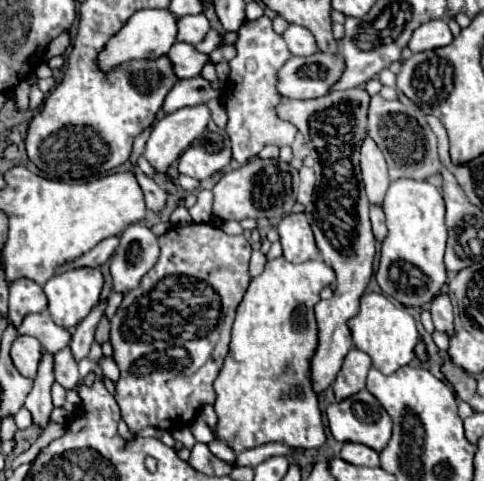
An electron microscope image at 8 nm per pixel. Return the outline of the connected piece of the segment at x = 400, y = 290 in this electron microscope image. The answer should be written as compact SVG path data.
M398 179L390 183L386 193L384 215L388 237L382 243L376 281L384 295L390 295L394 301L408 307L426 307L446 283L446 269L442 261L446 247L442 193L428 181Z

